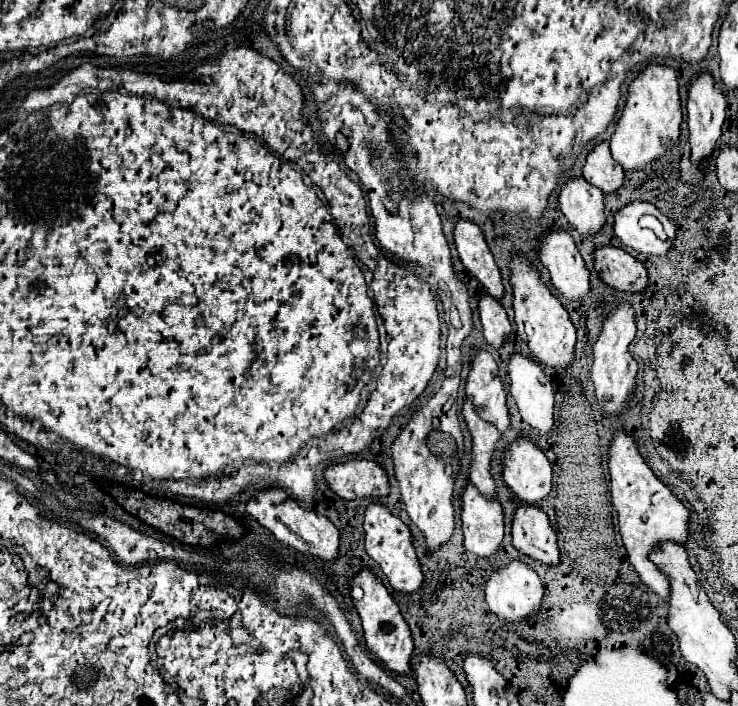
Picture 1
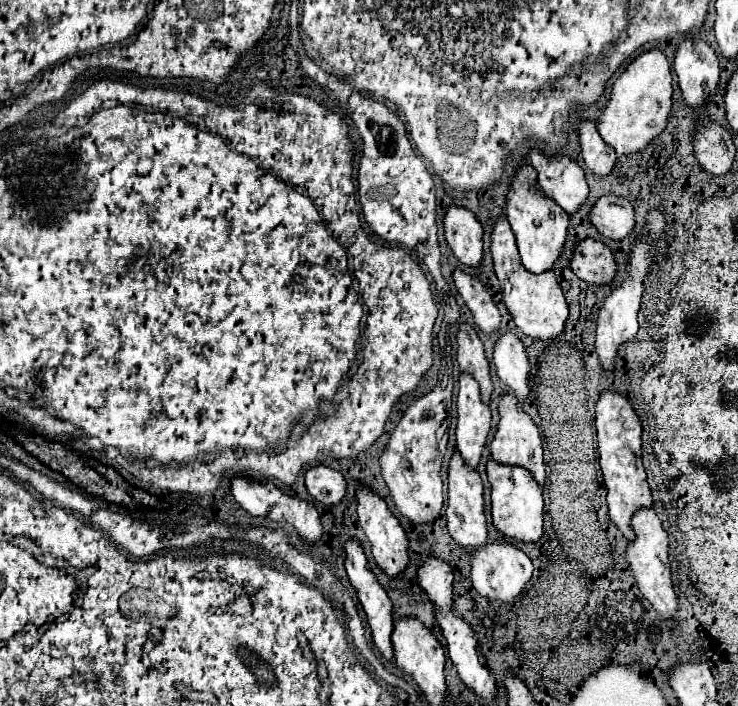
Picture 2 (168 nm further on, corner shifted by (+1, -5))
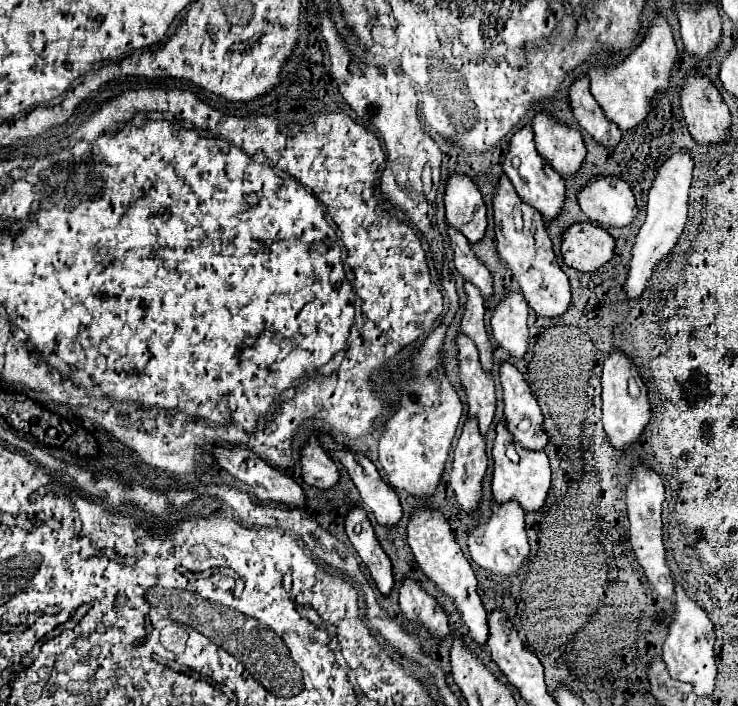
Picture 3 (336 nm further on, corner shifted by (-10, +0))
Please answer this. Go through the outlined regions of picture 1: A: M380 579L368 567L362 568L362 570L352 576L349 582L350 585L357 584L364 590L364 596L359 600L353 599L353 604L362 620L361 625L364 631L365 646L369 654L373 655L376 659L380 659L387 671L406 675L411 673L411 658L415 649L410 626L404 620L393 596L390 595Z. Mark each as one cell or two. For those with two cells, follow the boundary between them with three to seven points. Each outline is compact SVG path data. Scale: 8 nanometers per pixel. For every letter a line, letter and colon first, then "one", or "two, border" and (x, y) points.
A: one

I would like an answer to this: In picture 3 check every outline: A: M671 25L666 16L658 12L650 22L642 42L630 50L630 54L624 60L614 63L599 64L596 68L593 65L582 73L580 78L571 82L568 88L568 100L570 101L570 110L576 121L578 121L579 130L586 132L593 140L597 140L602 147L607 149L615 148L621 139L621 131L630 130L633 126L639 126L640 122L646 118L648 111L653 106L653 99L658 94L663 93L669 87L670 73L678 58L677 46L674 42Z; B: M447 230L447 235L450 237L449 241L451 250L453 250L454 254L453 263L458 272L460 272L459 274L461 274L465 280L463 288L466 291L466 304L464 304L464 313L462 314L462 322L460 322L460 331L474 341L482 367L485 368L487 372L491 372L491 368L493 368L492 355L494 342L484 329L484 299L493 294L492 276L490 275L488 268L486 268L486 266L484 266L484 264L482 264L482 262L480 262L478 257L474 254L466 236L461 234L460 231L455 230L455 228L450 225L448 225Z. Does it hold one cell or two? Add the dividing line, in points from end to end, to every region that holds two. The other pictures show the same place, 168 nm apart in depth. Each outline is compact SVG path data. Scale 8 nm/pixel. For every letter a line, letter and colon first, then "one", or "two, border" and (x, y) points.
A: two, border (587, 72), (589, 92), (620, 131)
B: two, border (465, 281), (468, 280), (484, 298)

